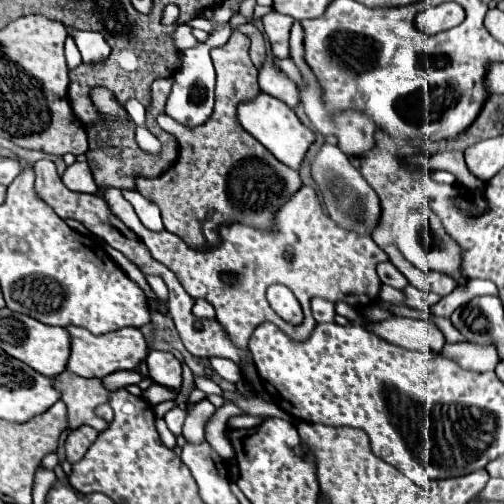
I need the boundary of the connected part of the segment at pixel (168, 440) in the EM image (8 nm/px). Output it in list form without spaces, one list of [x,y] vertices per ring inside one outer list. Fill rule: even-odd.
[[[157,419],[157,431],[159,431],[159,435],[161,435],[161,441],[167,445],[167,447],[175,447],[175,435],[167,429],[167,425],[165,425],[165,421],[163,419]]]

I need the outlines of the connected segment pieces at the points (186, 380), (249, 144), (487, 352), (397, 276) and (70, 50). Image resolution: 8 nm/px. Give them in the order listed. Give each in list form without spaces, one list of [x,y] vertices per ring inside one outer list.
[[[182,363],[182,375],[183,383],[180,388],[180,393],[175,398],[175,402],[178,406],[188,401],[189,394],[195,387],[193,374],[185,363]]]
[[[233,28],[229,41],[211,51],[217,71],[213,115],[203,125],[189,129],[161,113],[157,125],[173,133],[179,143],[179,157],[155,179],[135,177],[135,189],[159,207],[165,229],[179,235],[193,249],[215,247],[219,243],[217,229],[227,223],[237,221],[259,229],[271,227],[275,209],[301,185],[299,173],[275,161],[255,137],[241,129],[235,117],[235,107],[259,93],[257,69],[251,63],[249,48],[250,39]]]
[[[447,343],[447,349],[443,349],[443,355],[453,357],[455,363],[459,363],[463,369],[471,371],[493,371],[499,363],[499,353],[495,345],[475,345],[475,343]]]
[[[390,261],[381,262],[376,267],[377,275],[381,279],[381,283],[385,285],[391,285],[395,289],[403,289],[407,285],[405,277],[391,265]]]
[[[67,37],[67,41],[65,41],[65,57],[67,57],[69,69],[75,69],[81,65],[81,53],[79,53],[73,37]]]

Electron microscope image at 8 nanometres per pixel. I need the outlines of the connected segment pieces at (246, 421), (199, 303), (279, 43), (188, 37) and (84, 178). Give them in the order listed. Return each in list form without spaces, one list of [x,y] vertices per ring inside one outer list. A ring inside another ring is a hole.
[[[247,414],[232,416],[227,421],[227,428],[231,429],[251,429],[258,426],[263,417],[255,417]]]
[[[195,299],[193,313],[195,313],[197,317],[215,317],[215,309],[213,309],[205,299]]]
[[[269,11],[263,17],[263,27],[271,43],[271,51],[277,59],[289,57],[289,31],[293,25],[293,17],[287,17],[277,11]]]
[[[187,24],[178,25],[172,37],[173,43],[178,50],[192,48],[199,43],[192,34],[192,28]]]
[[[73,163],[71,167],[67,167],[65,173],[61,175],[61,181],[67,189],[75,193],[95,193],[97,189],[87,163]]]

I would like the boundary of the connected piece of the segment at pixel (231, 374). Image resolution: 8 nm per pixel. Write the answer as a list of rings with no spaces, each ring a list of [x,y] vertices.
[[[215,357],[215,359],[211,359],[211,367],[213,367],[213,371],[219,375],[219,377],[223,377],[225,381],[231,381],[231,383],[237,383],[237,381],[241,381],[241,369],[235,369],[235,363],[231,363],[231,361],[227,361],[227,359],[219,359],[219,357]]]

